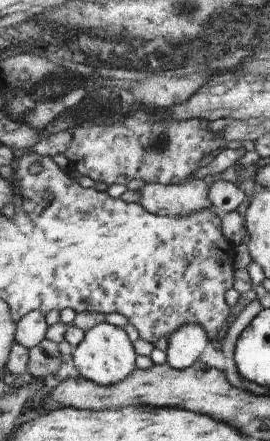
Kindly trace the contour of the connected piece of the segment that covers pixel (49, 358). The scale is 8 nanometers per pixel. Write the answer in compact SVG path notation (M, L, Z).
M47 337L40 345L31 349L29 372L34 377L50 377L62 369L64 361L58 344Z

